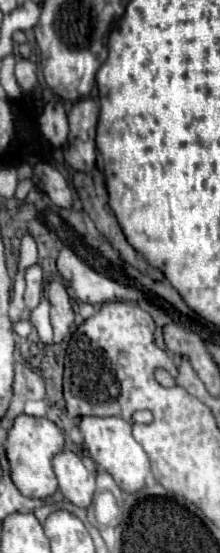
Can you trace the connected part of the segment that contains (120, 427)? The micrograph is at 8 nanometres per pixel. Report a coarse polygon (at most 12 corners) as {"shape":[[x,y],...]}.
{"shape":[[84,416],[92,460],[138,492],[150,460],[122,418]]}

